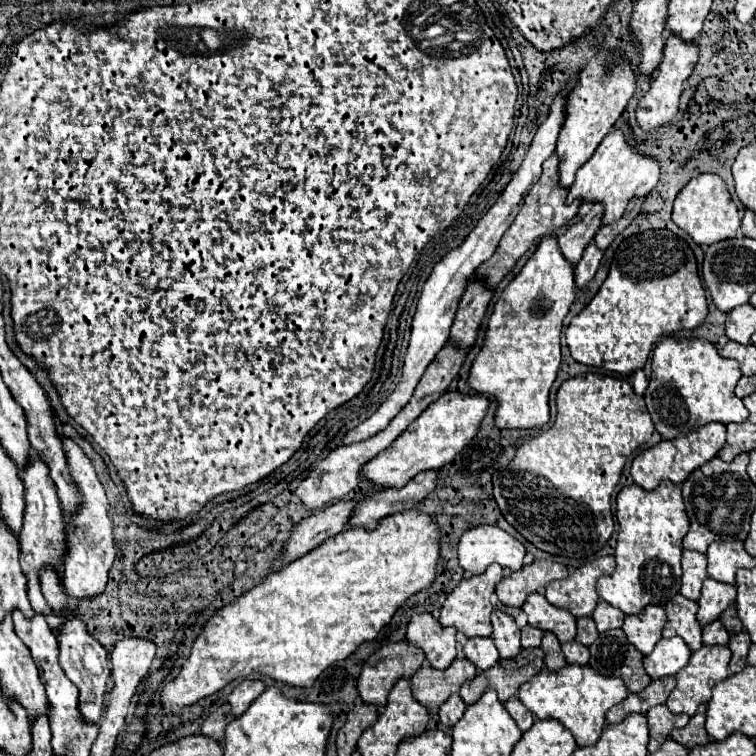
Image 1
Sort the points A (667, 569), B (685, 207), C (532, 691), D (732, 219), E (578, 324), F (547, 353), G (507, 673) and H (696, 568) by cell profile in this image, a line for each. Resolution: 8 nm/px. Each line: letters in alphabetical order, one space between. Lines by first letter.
A
B D
C
E
F
G
H

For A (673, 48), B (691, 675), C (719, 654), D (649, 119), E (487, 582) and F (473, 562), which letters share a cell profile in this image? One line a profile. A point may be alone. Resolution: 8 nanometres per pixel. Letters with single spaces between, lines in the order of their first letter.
A D
B C
E
F

